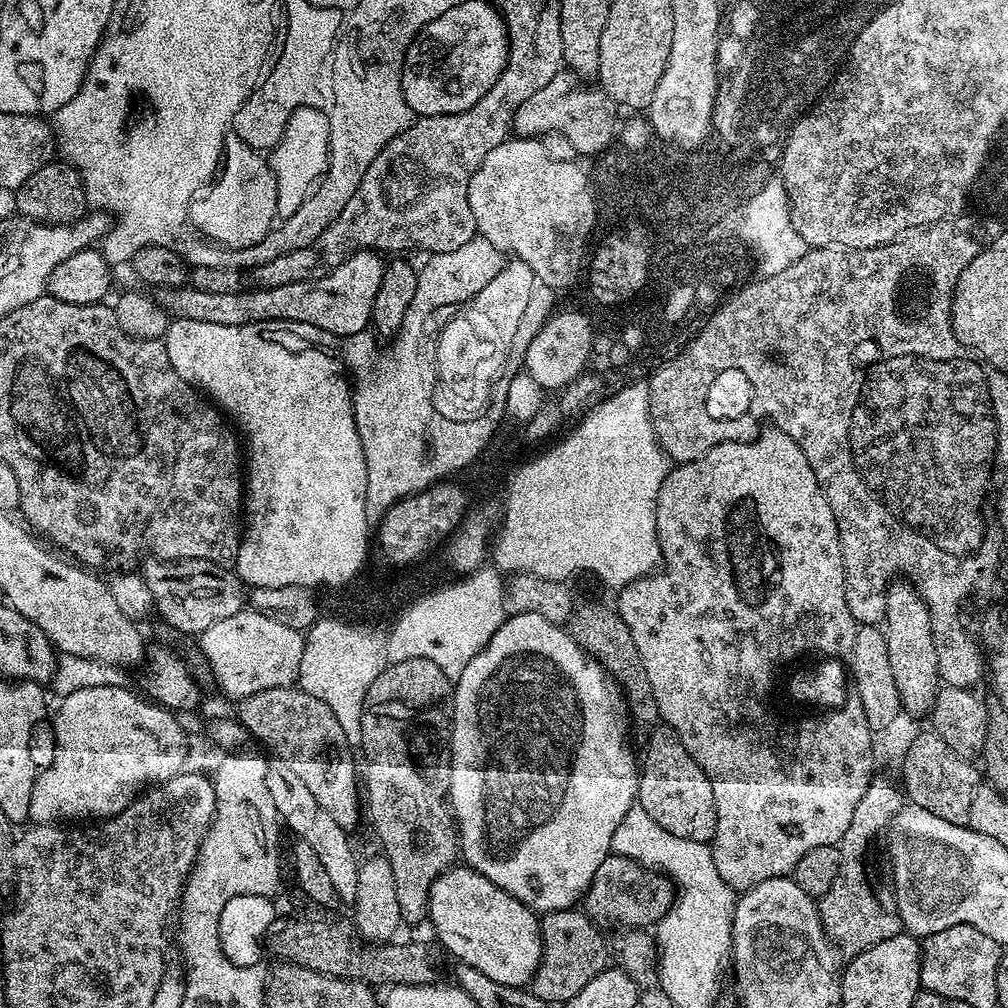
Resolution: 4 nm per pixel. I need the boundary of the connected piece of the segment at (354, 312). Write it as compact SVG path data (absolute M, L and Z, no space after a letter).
M363 250L347 256L336 267L329 267L325 276L317 275L315 278L304 281L289 282L284 286L273 288L259 288L248 286L236 293L214 294L185 286L183 288L163 289L158 296L162 308L177 319L213 323L218 326L246 326L258 322L298 322L306 326L314 326L318 330L328 332L330 335L343 338L343 336L356 336L365 327L369 327L372 319L372 307L375 296L383 282L386 269L385 261L380 261L381 253L376 250Z

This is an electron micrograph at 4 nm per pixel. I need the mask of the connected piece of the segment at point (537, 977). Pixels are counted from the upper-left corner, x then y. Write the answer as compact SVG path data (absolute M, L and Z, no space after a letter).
M563 908L557 912L546 912L539 917L540 921L540 965L536 967L536 972L532 976L530 985L531 995L536 996L546 1006L563 1006L567 1000L574 998L590 978L594 978L599 972L604 971L606 961L604 961L604 940L601 929L580 910Z

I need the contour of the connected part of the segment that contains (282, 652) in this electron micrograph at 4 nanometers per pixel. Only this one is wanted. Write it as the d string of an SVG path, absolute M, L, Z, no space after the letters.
M240 613L234 616L236 620L226 618L226 622L214 622L214 626L198 636L200 648L208 659L208 668L217 686L234 700L253 696L266 689L289 687L295 679L295 670L301 666L305 633L300 631L296 640L288 640L290 636L284 636L284 626L280 628L285 621L269 616L264 624L272 624L272 632L280 632L280 636L256 636L256 620L248 620L248 616L241 616Z

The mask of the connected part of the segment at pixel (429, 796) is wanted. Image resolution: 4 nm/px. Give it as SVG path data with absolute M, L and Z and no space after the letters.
M405 655L403 660L397 664L389 663L385 666L378 678L374 678L374 682L366 690L366 698L362 706L362 718L360 719L360 743L359 751L364 751L364 764L362 760L362 788L366 793L366 804L372 807L372 828L376 831L376 836L380 839L383 855L386 857L392 877L394 878L394 886L398 894L398 906L400 907L400 919L405 925L416 924L422 921L428 914L428 895L432 889L432 883L437 880L444 872L453 867L458 860L458 837L456 834L456 825L452 819L450 805L448 803L448 782L450 780L450 697L454 692L454 684L449 676L442 674L442 670L438 670L438 666L434 666L434 662L430 662L426 658L412 658Z

